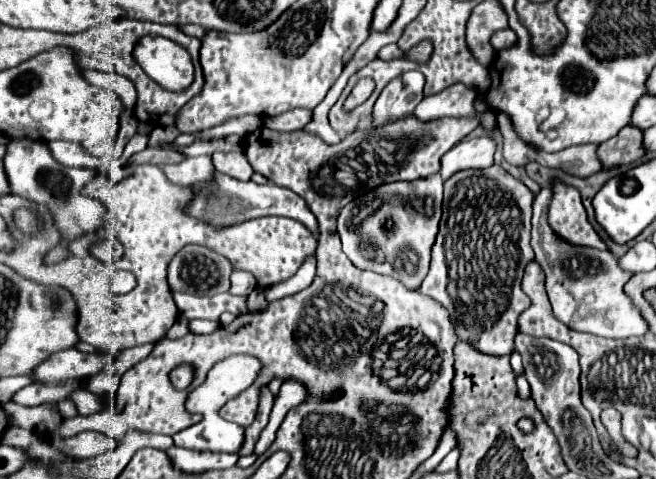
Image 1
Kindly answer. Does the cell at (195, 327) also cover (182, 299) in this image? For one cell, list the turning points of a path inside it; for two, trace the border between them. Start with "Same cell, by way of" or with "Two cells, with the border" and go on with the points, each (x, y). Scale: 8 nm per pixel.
Two cells, with the border (188, 321), (202, 319), (214, 321), (216, 324)

